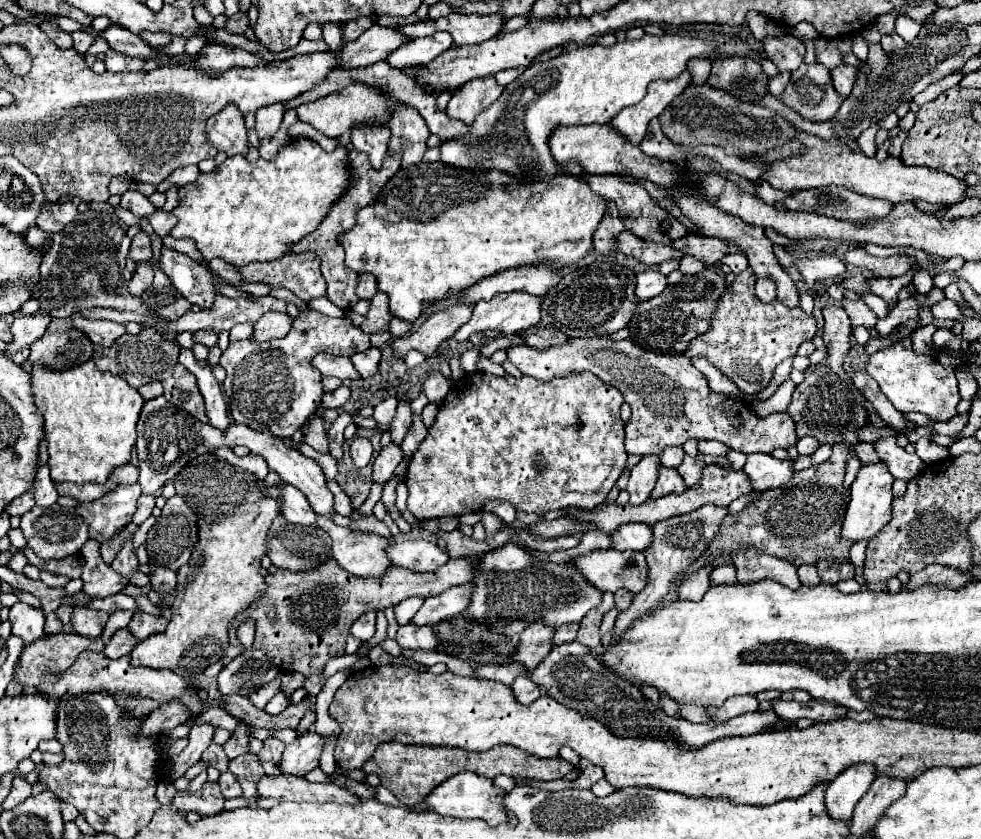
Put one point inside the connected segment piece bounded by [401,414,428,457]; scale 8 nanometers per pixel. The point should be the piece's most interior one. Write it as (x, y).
(414, 437)

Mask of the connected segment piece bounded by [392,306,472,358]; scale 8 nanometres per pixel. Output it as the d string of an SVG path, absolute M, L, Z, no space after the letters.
M458 306L450 308L450 312L430 316L430 320L424 320L416 332L410 332L392 342L394 356L406 358L410 350L418 350L424 356L434 356L438 344L442 340L448 340L462 324L466 324L466 320L470 320L470 312L472 306Z

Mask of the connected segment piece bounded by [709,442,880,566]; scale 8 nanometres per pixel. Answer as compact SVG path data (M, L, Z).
M868 442L834 444L834 454L820 466L796 472L794 484L788 484L786 488L778 488L774 492L762 492L762 498L756 504L744 508L740 514L728 514L722 520L714 542L709 546L712 556L730 556L732 548L756 548L758 552L788 560L794 566L812 564L820 558L850 562L850 544L846 544L846 540L838 536L842 514L850 500L850 492L842 486L848 456L858 456L868 464L880 462L878 454Z

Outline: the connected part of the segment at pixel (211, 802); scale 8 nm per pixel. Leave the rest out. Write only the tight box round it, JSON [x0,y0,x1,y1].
[172,782,224,816]

